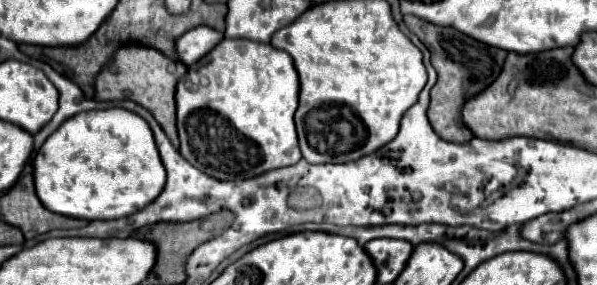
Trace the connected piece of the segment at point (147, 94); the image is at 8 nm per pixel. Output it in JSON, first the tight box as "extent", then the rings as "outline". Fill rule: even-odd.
{"extent":[94,44,186,148],"outline":[[[128,44],[118,48],[114,58],[98,72],[94,84],[94,98],[96,100],[124,100],[130,98],[152,112],[156,122],[162,126],[170,142],[178,148],[178,134],[176,134],[176,102],[174,90],[176,82],[186,74],[186,66],[162,56],[156,48],[146,48],[140,44]]]}

